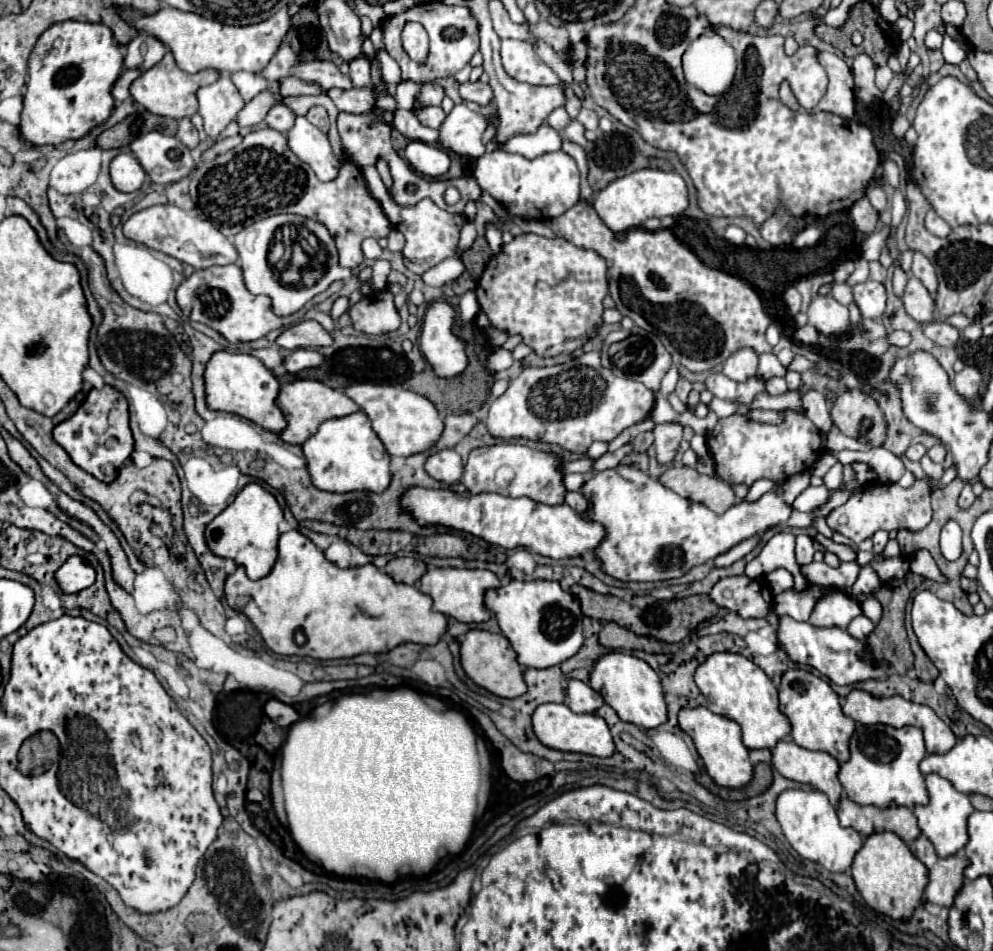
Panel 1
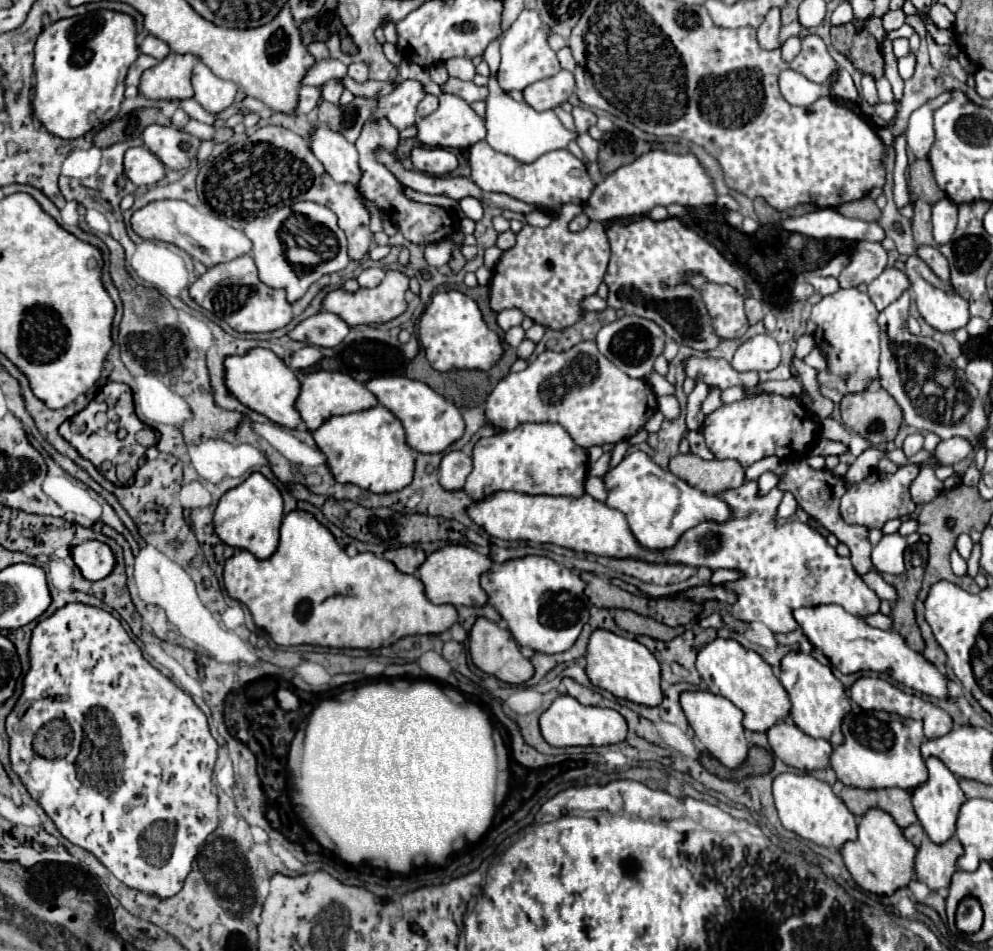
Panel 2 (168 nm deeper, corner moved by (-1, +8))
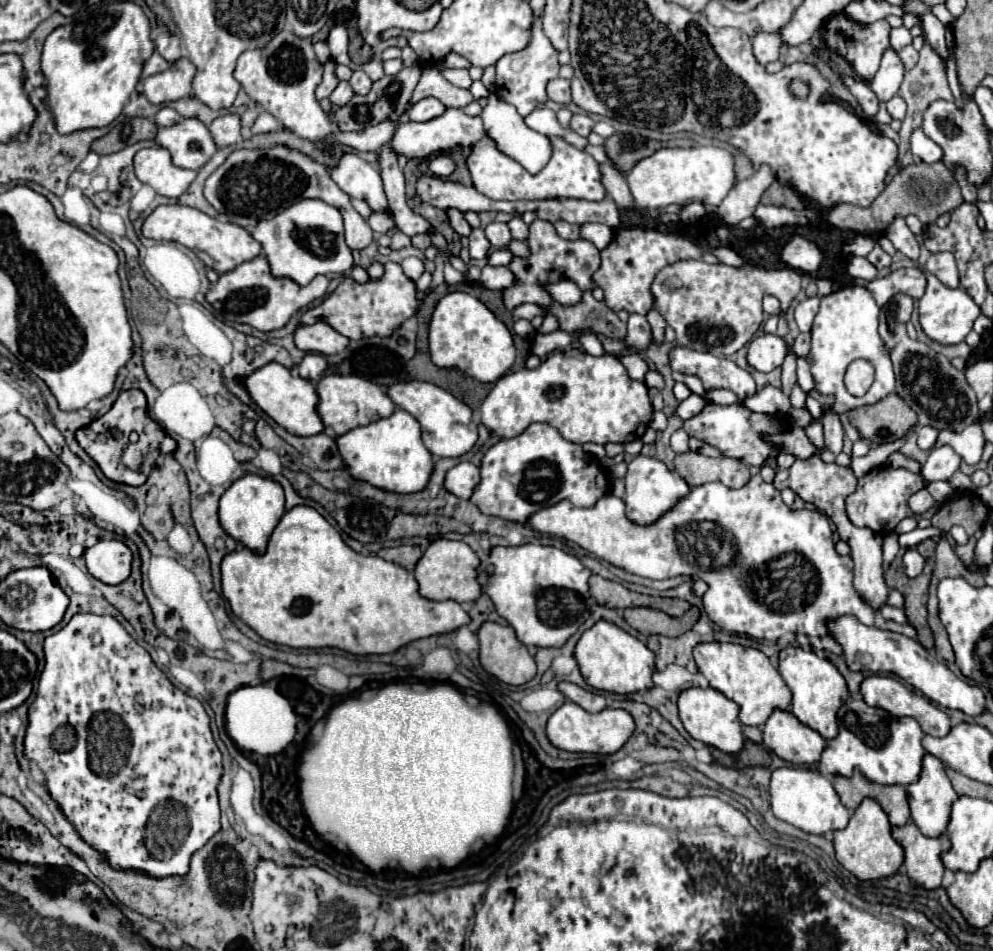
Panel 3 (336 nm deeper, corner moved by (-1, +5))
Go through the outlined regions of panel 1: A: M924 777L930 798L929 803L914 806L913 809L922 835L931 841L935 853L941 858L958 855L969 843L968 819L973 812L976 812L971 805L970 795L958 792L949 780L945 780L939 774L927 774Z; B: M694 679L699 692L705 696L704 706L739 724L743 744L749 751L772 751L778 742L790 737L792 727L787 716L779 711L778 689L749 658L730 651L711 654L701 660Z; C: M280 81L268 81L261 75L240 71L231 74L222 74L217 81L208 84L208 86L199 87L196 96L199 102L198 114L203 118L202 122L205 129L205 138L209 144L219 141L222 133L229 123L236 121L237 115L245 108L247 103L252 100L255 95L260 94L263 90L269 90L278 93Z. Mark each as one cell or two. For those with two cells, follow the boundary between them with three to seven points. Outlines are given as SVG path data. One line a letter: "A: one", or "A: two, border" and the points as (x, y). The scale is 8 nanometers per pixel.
A: one
B: one
C: two, border (228, 74), (240, 95), (247, 102)

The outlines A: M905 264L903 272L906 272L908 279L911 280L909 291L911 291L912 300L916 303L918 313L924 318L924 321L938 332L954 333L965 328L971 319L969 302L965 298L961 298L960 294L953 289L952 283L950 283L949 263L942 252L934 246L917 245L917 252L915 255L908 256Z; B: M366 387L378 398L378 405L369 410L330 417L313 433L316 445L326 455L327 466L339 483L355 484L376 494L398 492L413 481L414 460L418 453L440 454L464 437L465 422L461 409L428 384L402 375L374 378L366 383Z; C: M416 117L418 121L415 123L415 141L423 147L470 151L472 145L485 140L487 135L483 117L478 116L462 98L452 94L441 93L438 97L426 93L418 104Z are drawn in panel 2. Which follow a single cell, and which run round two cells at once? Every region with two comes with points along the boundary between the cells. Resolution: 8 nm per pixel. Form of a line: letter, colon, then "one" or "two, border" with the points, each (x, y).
A: two, border (915, 255), (937, 277), (949, 282)
B: two, border (379, 404), (384, 405), (401, 422), (407, 443), (416, 454)
C: two, border (439, 97), (436, 109), (418, 120)

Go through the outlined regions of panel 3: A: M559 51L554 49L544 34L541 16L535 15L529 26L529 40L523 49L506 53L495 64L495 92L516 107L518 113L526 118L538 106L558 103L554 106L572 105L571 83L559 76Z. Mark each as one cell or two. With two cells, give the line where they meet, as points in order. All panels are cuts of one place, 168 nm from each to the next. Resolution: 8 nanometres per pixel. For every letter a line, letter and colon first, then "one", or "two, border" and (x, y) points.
A: two, border (558, 76), (552, 78), (545, 86), (548, 101)

